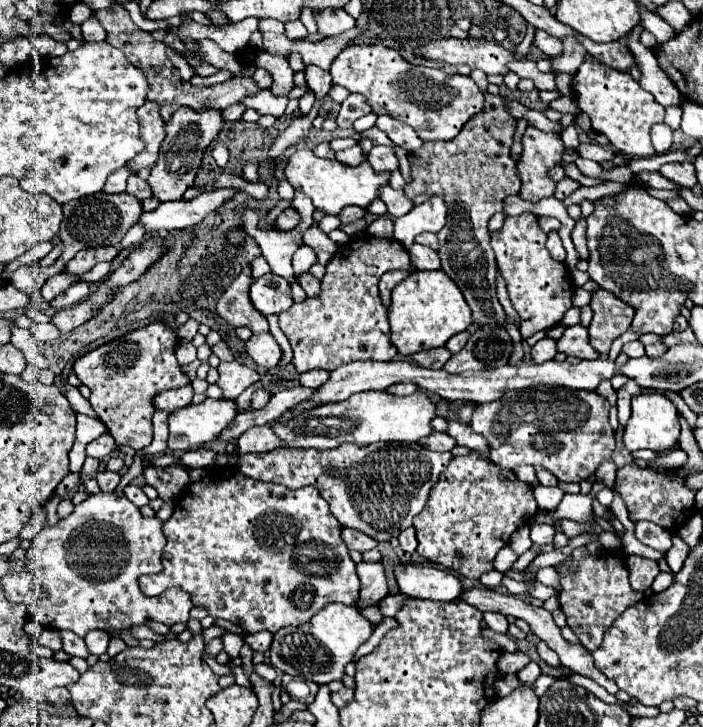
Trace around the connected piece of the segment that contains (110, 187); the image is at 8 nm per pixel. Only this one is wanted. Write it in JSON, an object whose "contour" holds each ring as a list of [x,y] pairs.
{"contour":[[[128,166],[118,168],[114,174],[110,174],[110,178],[108,178],[106,186],[104,186],[104,192],[108,192],[108,194],[124,192],[124,190],[126,190],[126,180],[128,180],[128,176],[130,176],[130,174],[136,174],[136,172],[134,172],[134,170],[130,170]]]}

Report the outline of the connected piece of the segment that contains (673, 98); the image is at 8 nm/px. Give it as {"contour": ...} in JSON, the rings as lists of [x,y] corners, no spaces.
{"contour":[[[636,26],[628,36],[626,42],[630,46],[630,52],[636,60],[636,66],[640,70],[640,80],[638,84],[648,90],[664,108],[666,106],[674,106],[674,104],[682,104],[684,98],[680,94],[680,90],[676,90],[676,86],[672,84],[672,80],[666,76],[666,72],[660,68],[656,56],[652,50],[644,48],[638,40],[642,32],[642,26]]]}

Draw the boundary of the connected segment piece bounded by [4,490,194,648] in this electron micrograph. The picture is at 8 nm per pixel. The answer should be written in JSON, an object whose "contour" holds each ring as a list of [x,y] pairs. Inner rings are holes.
{"contour":[[[100,492],[100,494],[90,494],[82,504],[74,506],[74,512],[60,520],[54,526],[42,528],[34,538],[32,546],[28,550],[30,566],[28,572],[22,574],[8,574],[4,576],[4,590],[8,592],[8,600],[12,602],[24,602],[30,606],[32,618],[42,626],[42,628],[52,628],[52,630],[70,630],[76,632],[76,636],[84,638],[90,630],[102,630],[112,638],[122,638],[126,646],[134,648],[140,644],[138,638],[130,634],[132,628],[146,624],[148,620],[152,622],[162,622],[168,626],[174,626],[178,622],[188,622],[190,610],[192,610],[192,600],[188,592],[180,588],[168,588],[164,594],[158,598],[148,598],[140,592],[138,578],[142,574],[156,574],[162,572],[162,548],[166,540],[162,534],[162,520],[154,518],[144,518],[140,510],[124,496],[124,492]],[[34,580],[42,582],[48,598],[46,600],[36,600],[32,594]]]}

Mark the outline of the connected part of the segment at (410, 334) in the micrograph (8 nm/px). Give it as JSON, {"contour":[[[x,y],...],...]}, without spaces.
{"contour":[[[444,270],[434,272],[414,272],[402,280],[392,290],[392,304],[388,308],[390,320],[390,342],[404,356],[432,350],[444,346],[454,334],[466,330],[472,324],[470,308],[456,288],[456,284],[446,276]]]}

